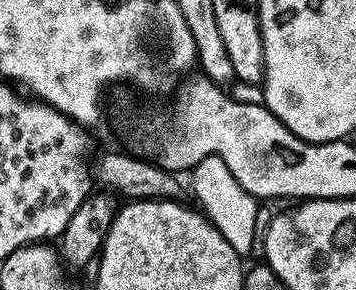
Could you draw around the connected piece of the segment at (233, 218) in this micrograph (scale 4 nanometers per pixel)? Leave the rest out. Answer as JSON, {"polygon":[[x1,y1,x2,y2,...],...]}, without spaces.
{"polygon":[[208,156,203,158,191,170,191,192,201,202,200,211,209,221,231,242,231,250,235,250,238,256,245,258,253,248,253,243,258,243,259,228,257,232,257,207,259,201,256,196,247,194,243,186,231,174,227,168,227,162,223,162,221,156]]}

